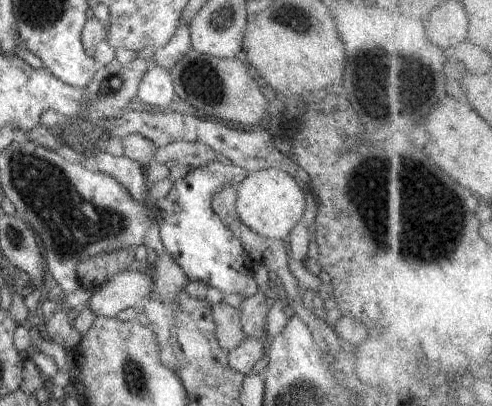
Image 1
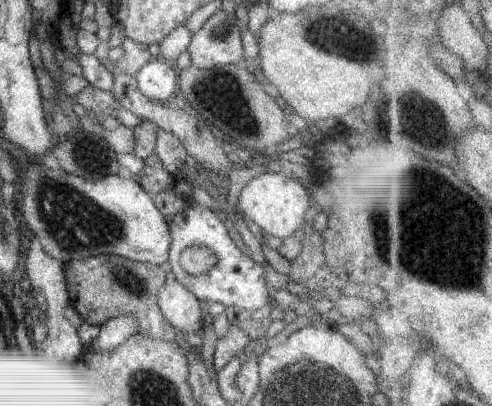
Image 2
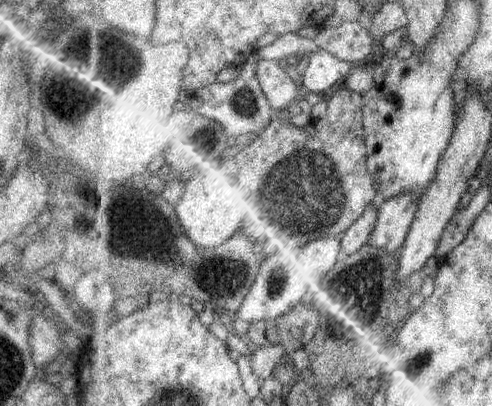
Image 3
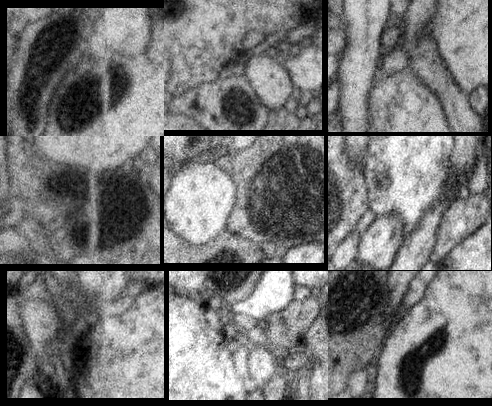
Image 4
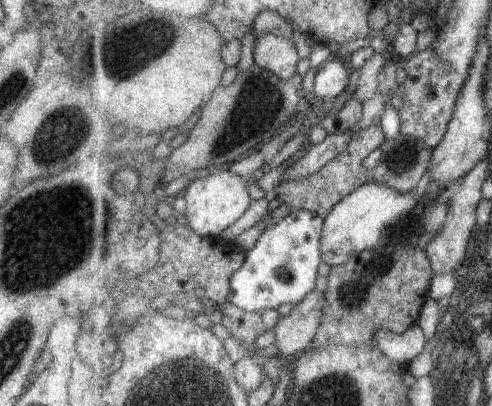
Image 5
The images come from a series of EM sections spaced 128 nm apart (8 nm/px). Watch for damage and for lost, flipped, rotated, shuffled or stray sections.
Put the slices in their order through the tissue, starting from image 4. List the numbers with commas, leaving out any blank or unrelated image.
4, 3, 5, 2, 1

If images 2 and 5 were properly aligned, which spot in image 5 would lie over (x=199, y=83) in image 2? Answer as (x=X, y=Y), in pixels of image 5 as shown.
(x=292, y=83)

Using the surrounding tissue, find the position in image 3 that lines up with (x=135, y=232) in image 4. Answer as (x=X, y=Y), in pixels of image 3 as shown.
(x=143, y=243)

